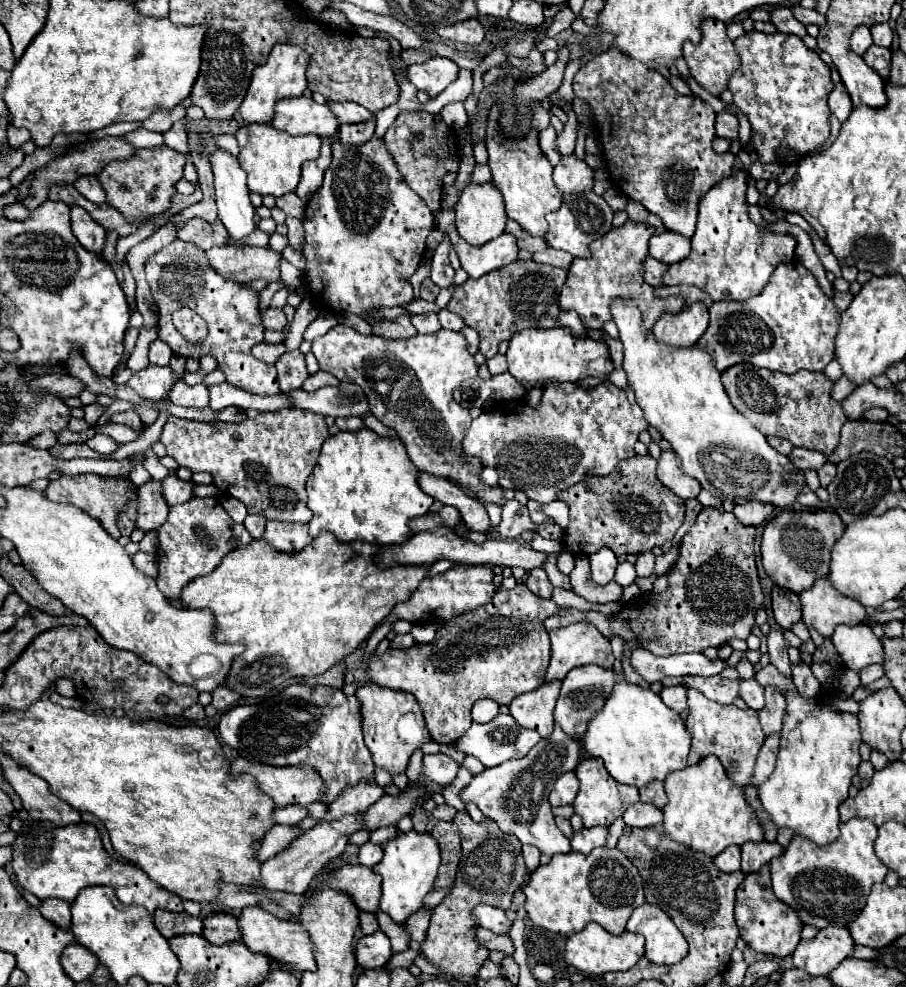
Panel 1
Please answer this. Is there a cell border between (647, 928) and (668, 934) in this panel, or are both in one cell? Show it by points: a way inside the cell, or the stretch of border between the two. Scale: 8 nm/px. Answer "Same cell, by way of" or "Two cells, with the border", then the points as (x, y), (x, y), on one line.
Same cell, by way of (659, 923)

